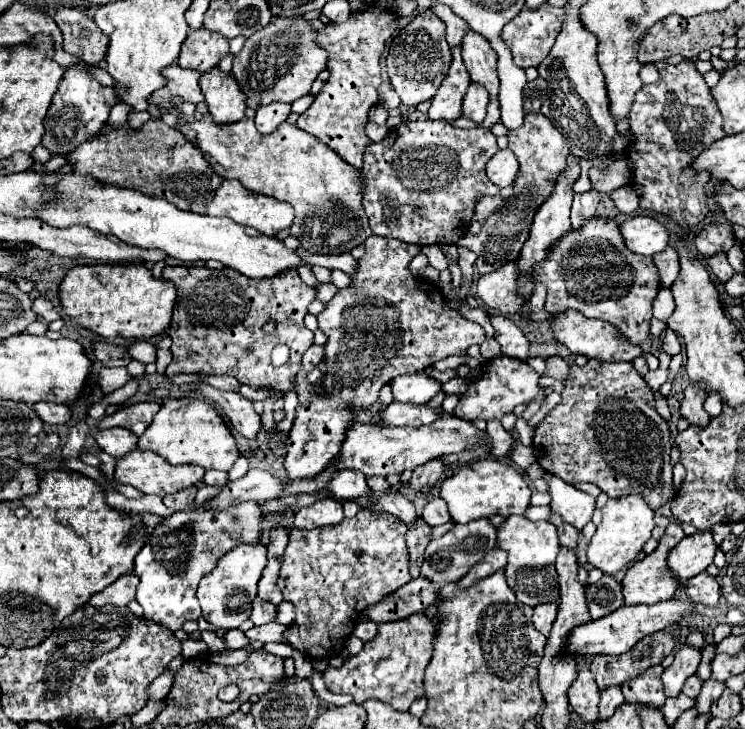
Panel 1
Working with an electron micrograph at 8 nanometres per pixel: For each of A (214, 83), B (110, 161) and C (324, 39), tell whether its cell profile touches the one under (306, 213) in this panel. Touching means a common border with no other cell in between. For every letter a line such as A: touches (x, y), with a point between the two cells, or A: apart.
A: touches (223, 124)
B: touches (202, 154)
C: touches (328, 147)

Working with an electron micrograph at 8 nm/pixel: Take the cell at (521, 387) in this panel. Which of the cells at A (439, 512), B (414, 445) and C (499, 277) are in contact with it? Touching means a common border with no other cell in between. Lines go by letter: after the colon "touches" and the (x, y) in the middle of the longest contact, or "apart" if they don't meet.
A: apart
B: touches (462, 418)
C: apart

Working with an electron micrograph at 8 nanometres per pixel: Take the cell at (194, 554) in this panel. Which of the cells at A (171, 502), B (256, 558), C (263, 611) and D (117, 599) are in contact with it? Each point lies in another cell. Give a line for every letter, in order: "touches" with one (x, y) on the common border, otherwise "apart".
A: touches (182, 510)
B: touches (214, 568)
C: apart
D: touches (137, 585)

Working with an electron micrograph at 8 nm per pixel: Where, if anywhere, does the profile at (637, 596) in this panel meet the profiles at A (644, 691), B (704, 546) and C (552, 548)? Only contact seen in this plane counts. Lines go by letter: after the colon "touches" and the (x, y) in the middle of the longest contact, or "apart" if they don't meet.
A: apart
B: touches (668, 564)
C: apart

